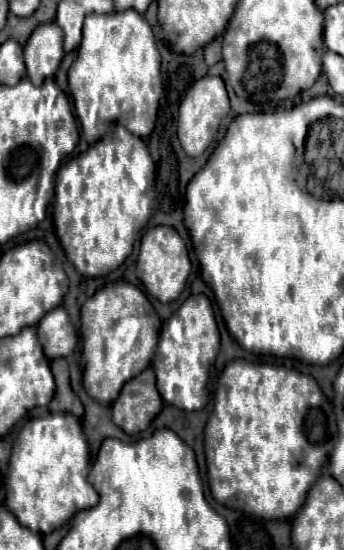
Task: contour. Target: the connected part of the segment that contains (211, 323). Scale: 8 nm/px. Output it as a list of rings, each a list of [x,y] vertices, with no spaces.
[[[205,294],[189,296],[183,306],[162,326],[157,345],[157,352],[153,358],[153,370],[157,376],[157,390],[167,404],[173,404],[181,410],[201,410],[207,404],[205,392],[209,380],[209,367],[217,356],[220,347],[220,334],[209,298]]]

